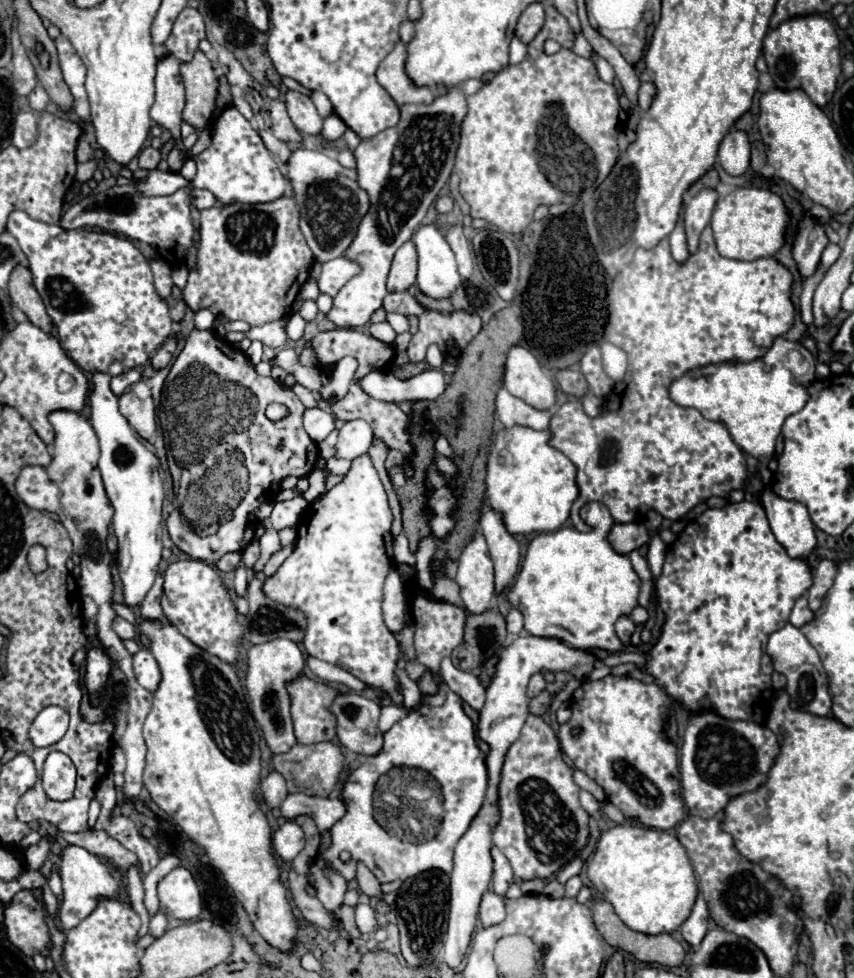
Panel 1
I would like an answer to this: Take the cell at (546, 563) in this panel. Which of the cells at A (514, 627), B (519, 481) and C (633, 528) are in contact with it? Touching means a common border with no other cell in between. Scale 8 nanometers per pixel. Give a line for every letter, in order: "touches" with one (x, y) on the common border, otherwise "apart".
A: touches (522, 617)
B: touches (547, 531)
C: touches (611, 545)

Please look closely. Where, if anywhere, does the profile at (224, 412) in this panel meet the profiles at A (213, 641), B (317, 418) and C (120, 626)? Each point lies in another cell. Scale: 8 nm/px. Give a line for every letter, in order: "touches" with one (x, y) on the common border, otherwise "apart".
A: touches (202, 561)
B: touches (305, 429)
C: apart

